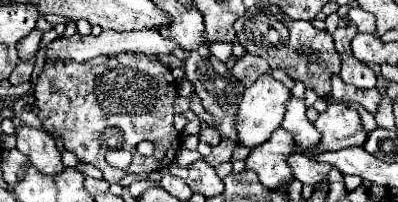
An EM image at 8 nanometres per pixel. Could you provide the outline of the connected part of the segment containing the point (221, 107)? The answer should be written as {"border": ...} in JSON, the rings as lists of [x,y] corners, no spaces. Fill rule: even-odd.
{"border":[[[200,46],[200,50],[196,50],[196,54],[190,54],[186,60],[186,78],[194,84],[198,96],[202,98],[204,108],[214,116],[214,126],[220,134],[224,134],[230,140],[236,140],[236,128],[234,128],[234,118],[236,118],[236,106],[240,104],[242,92],[246,90],[244,84],[240,84],[230,70],[216,58],[210,54],[210,50],[206,46]]]}

